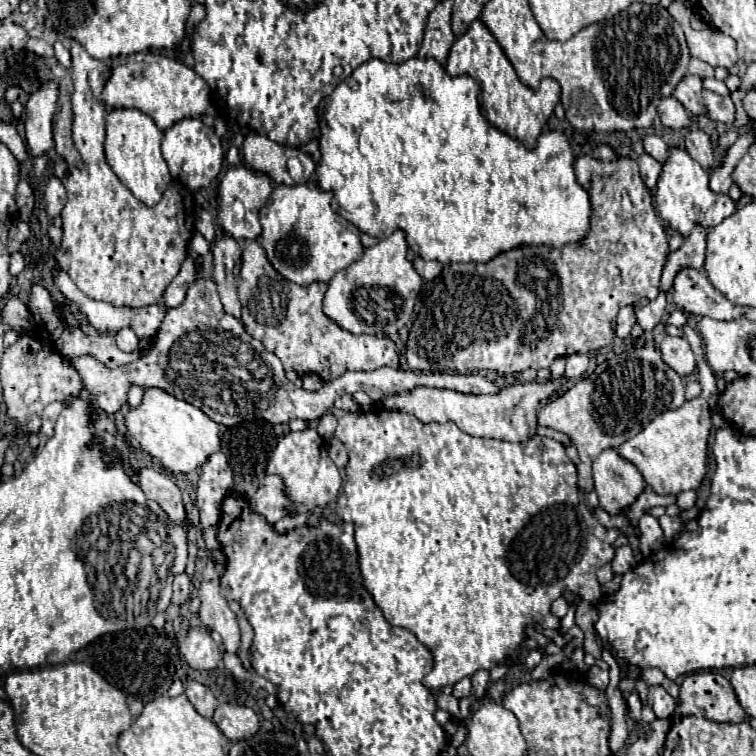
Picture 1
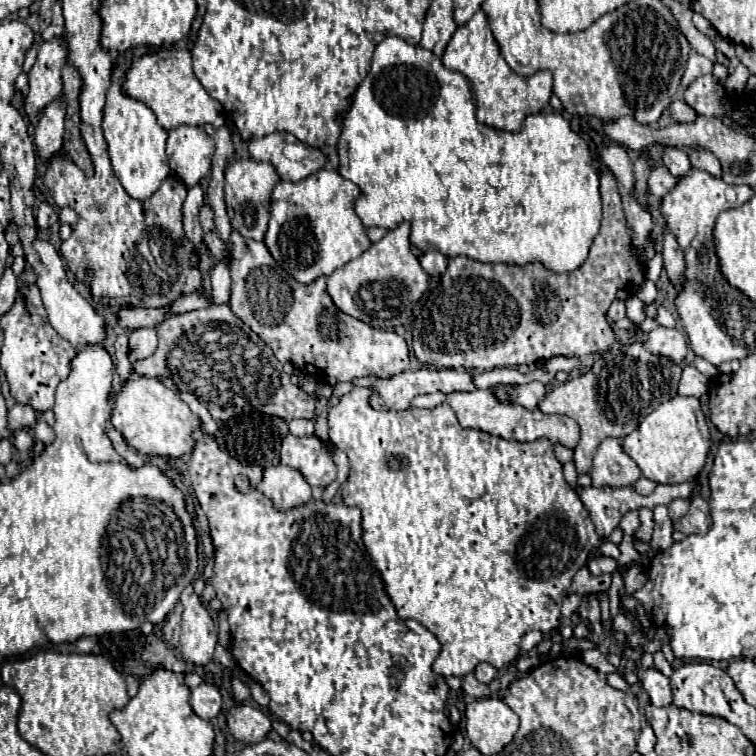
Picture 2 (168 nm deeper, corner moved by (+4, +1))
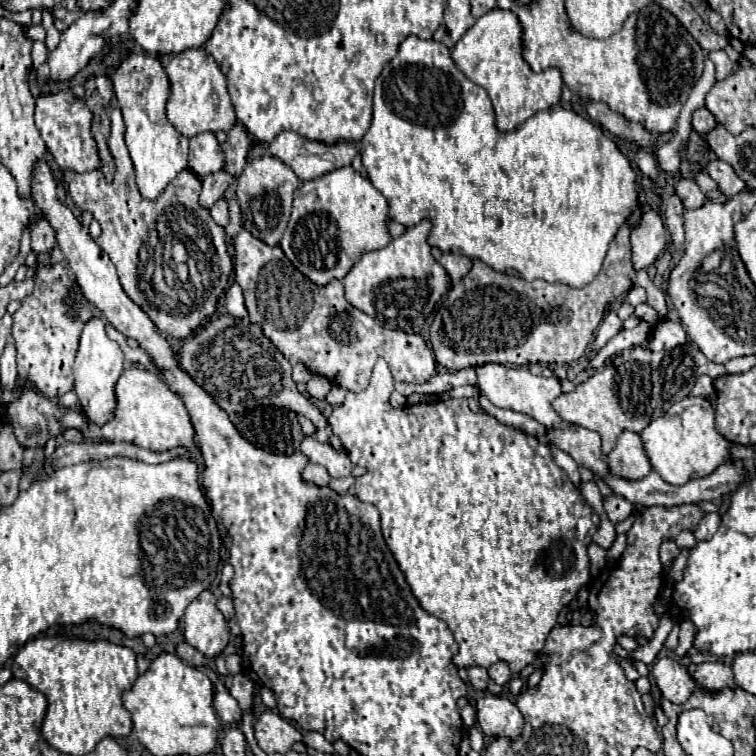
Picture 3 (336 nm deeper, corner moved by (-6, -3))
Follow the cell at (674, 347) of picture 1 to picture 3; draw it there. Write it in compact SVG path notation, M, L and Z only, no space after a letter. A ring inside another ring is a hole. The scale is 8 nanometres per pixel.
M661 319L655 327L653 333L649 337L649 349L651 351L659 351L659 349L673 349L677 345L685 345L687 335L685 329L679 321L667 321Z

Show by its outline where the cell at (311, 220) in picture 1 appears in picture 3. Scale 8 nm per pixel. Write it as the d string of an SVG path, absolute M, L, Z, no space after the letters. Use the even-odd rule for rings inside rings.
M341 167L323 177L305 181L295 191L293 213L281 239L281 249L289 261L315 285L327 285L331 279L343 279L353 263L367 251L391 243L387 231L389 205L367 177L353 167ZM331 223L337 231L331 233Z

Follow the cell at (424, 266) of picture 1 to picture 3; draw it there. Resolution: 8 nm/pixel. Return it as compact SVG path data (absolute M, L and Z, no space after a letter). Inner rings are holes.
M445 253L440 258L439 263L449 273L449 278L452 282L461 280L471 269L471 259L469 257L463 257L463 255L453 255L453 253Z

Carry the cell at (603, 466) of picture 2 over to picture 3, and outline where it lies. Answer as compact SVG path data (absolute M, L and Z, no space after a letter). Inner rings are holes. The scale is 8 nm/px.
M623 431L617 439L617 445L607 455L611 473L625 479L643 479L651 471L649 457L643 449L643 441L633 431Z

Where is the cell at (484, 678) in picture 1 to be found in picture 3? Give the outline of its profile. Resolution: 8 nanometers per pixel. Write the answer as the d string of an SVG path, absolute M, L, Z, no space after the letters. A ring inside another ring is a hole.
M499 661L499 663L491 665L487 671L489 671L489 677L491 677L497 685L505 685L505 683L509 683L509 679L511 679L511 671L509 671L509 665L507 665L505 661Z

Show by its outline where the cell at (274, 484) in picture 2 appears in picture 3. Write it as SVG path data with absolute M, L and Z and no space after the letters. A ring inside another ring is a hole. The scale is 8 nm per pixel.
M309 463L309 465L305 467L305 471L303 471L303 479L311 481L311 483L315 483L315 485L319 485L319 487L323 487L323 485L329 483L331 475L327 473L327 469L323 469L323 465Z

